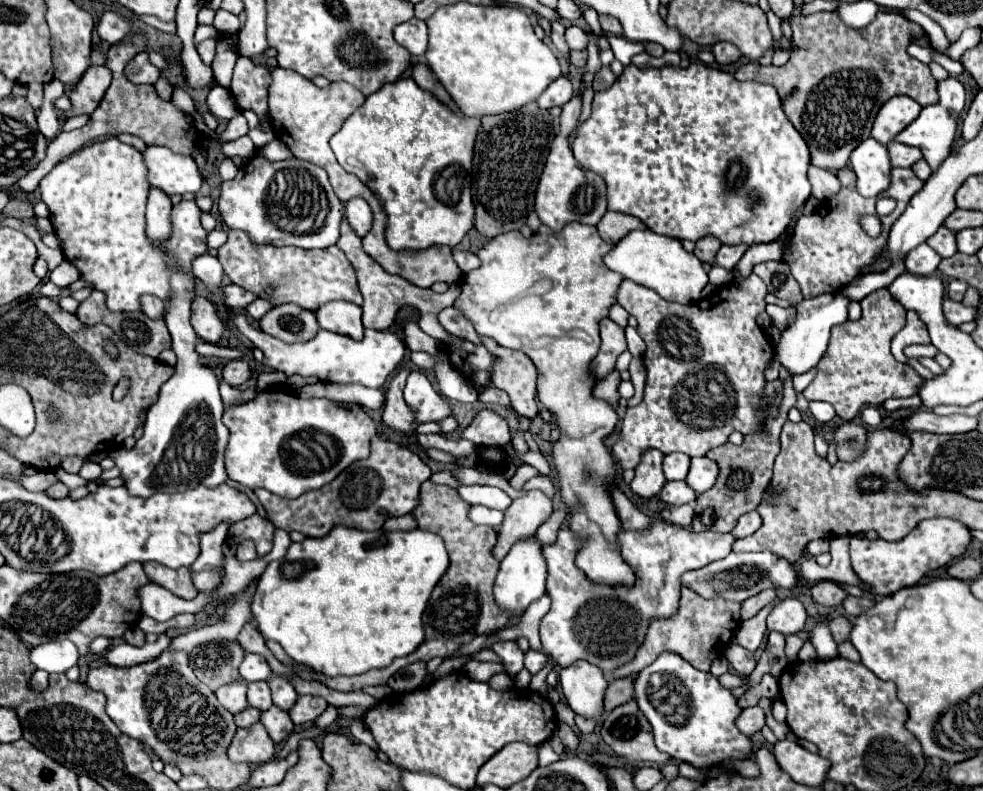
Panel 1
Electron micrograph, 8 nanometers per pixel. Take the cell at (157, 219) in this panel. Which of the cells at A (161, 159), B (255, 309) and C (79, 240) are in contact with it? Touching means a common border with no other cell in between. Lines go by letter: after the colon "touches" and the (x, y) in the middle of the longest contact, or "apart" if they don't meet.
A: touches (161, 190)
B: apart
C: touches (145, 220)

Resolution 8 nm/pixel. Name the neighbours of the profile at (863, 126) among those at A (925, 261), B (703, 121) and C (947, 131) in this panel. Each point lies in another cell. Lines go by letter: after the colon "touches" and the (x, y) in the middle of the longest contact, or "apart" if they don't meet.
A: apart
B: touches (782, 109)
C: touches (936, 96)

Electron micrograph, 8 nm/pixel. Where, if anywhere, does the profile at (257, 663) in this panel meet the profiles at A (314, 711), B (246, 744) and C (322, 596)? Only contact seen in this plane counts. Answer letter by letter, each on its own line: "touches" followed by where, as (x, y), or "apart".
A: apart
B: apart
C: apart

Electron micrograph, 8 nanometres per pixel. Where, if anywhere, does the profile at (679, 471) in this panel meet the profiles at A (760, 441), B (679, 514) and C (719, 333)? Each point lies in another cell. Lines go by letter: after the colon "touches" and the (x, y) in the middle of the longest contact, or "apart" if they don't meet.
A: apart
B: apart
C: touches (680, 453)

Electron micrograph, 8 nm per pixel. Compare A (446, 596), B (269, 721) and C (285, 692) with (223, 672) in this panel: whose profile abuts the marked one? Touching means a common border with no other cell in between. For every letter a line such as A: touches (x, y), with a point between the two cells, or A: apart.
A: touches (240, 646)
B: apart
C: apart

